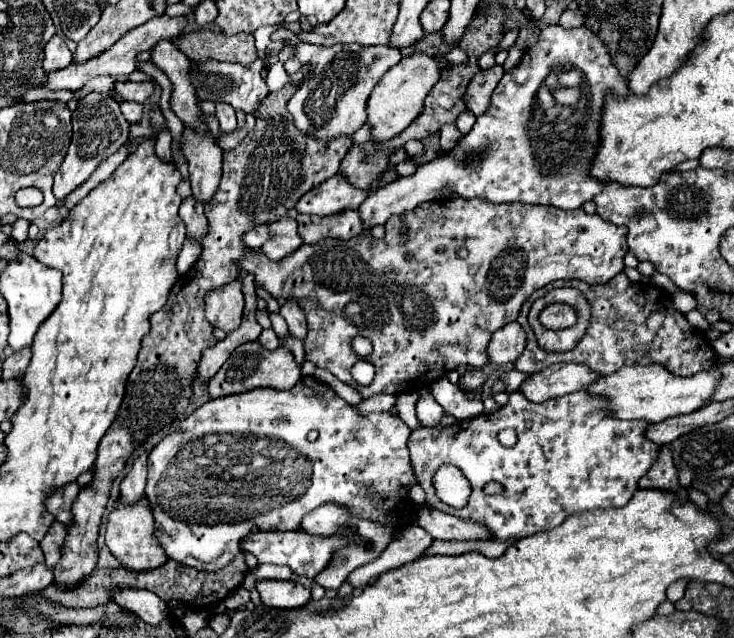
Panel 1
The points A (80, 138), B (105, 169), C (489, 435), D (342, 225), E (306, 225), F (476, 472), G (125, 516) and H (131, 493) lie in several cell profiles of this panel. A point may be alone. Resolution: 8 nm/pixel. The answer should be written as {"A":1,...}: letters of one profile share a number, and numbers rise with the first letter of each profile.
{"A":1,"B":2,"C":3,"D":4,"E":4,"F":3,"G":5,"H":6}

